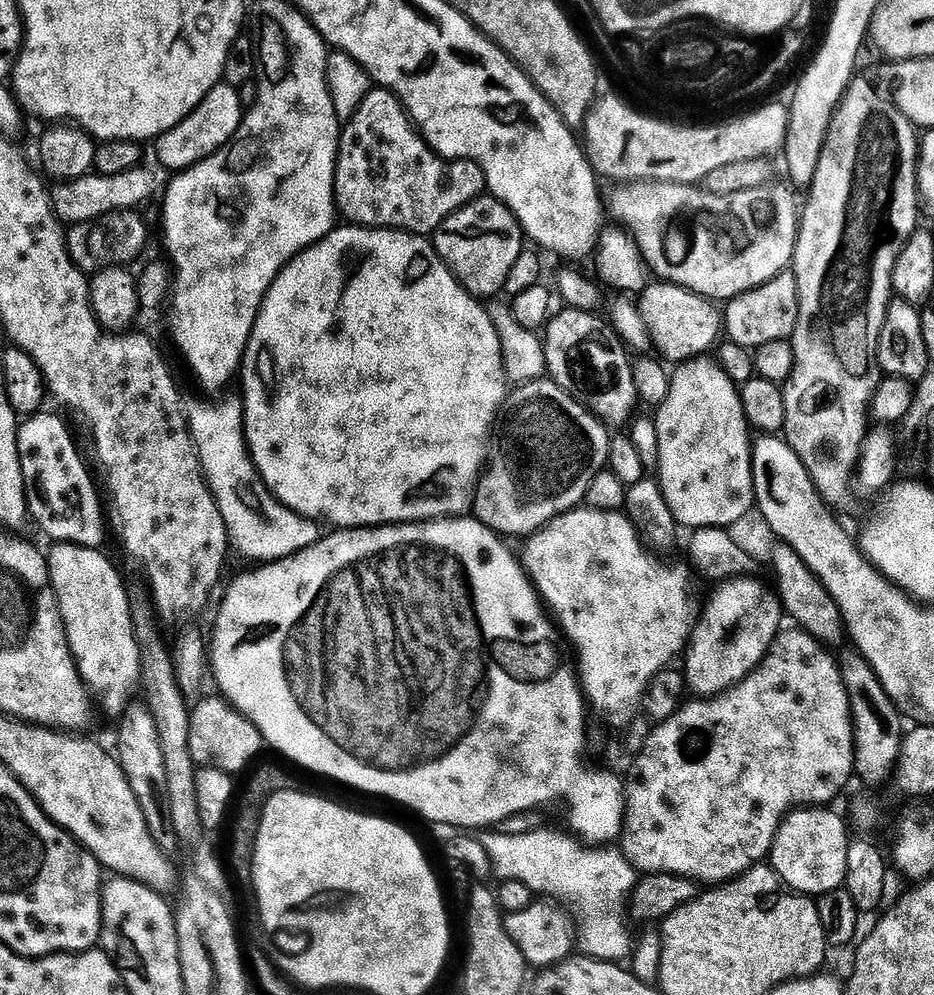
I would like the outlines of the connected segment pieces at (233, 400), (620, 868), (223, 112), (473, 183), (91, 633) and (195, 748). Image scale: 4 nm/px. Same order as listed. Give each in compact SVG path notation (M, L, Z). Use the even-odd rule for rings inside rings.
M239 395L228 396L220 400L216 408L196 408L190 412L190 431L192 440L196 443L196 452L200 456L200 467L207 479L208 487L212 489L212 497L216 500L218 510L228 527L230 544L233 549L244 552L249 548L256 556L261 556L261 561L285 560L287 556L298 554L310 546L308 540L309 521L297 514L294 510L285 508L280 501L269 492L256 463L248 453L248 442L244 438L244 401ZM252 504L256 504L257 516L251 520L248 511Z
M545 828L519 836L484 830L477 839L489 856L493 873L499 875L501 881L522 881L535 895L542 894L541 897L566 906L575 920L574 942L581 955L597 960L625 961L631 957L634 947L624 926L625 908L636 887L638 873L619 847L588 844L583 847L578 838L572 836Z
M223 82L216 84L202 98L202 102L188 117L178 126L174 126L169 132L163 132L154 141L156 156L168 168L173 168L173 173L179 174L185 168L192 168L206 157L214 155L222 146L232 141L232 135L238 130L238 126L244 120L245 105L240 105L241 93Z
M373 87L369 91L368 97L356 107L356 112L352 115L352 119L343 125L340 134L340 149L336 155L336 207L339 215L343 219L344 216L348 219L345 221L349 225L361 228L399 228L402 232L413 232L416 236L428 236L435 233L436 229L442 226L442 222L446 222L446 218L450 218L450 214L454 214L460 208L467 206L472 200L477 200L478 197L485 195L485 192L484 171L472 160L454 160L449 162L444 157L439 156L414 127L408 111L400 103L400 99L393 92L389 92L387 88Z
M59 542L51 545L52 553L47 553L46 559L48 561L48 573L52 579L52 588L56 591L56 601L60 607L60 613L64 619L64 629L68 635L68 645L72 648L72 657L76 659L76 665L80 671L80 676L84 679L85 684L88 685L88 691L94 697L95 703L104 707L104 712L113 718L119 718L124 715L128 709L129 704L133 701L132 694L137 693L138 685L141 683L140 678L140 651L138 650L138 642L136 641L136 631L134 630L134 622L132 621L132 601L130 599L129 589L124 589L124 580L120 577L120 572L107 560L103 555L105 554L99 548L83 548L77 544L61 544Z
M223 695L208 696L197 699L191 705L189 718L189 746L193 762L200 768L217 768L229 774L237 774L260 751L265 751L264 736L239 712L233 704L229 704Z

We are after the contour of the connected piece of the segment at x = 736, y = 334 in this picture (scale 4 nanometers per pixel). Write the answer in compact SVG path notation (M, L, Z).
M785 270L770 278L770 282L727 301L722 312L722 328L729 341L755 350L766 346L766 342L788 340L796 329L799 309L796 276L791 270Z

